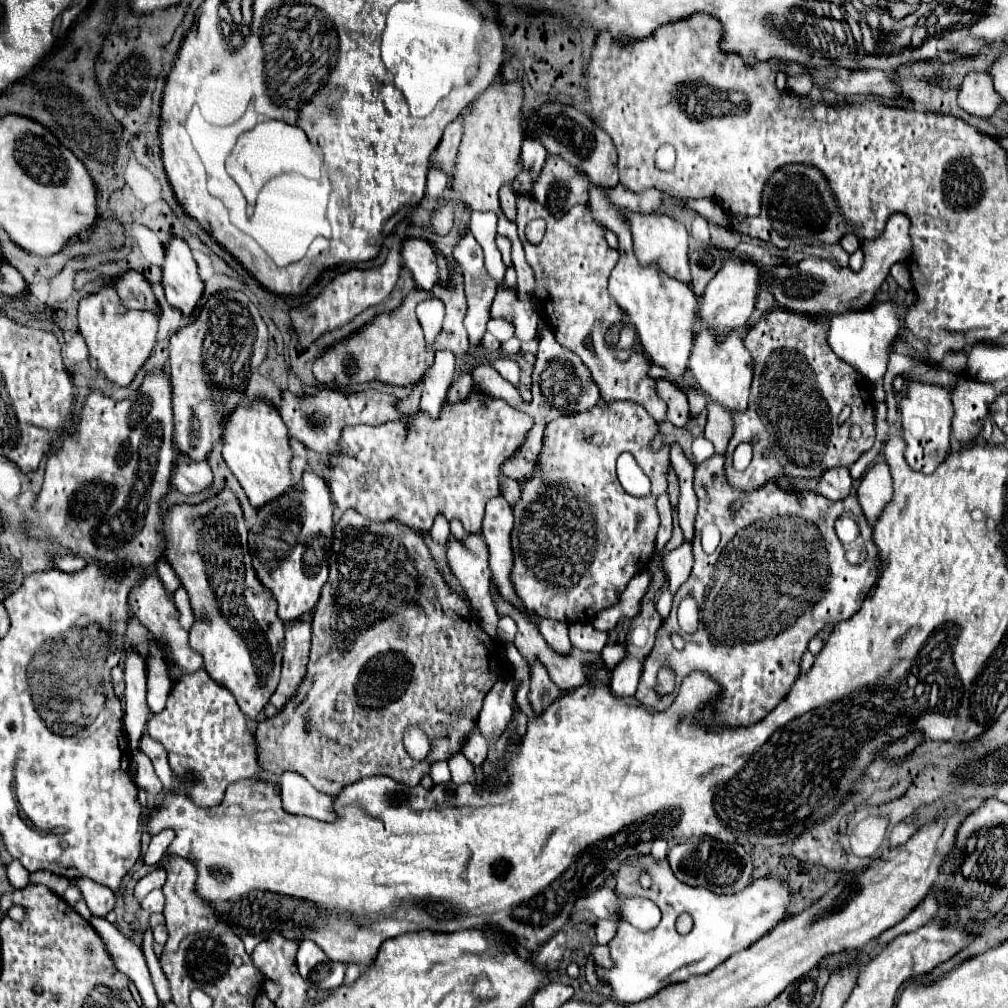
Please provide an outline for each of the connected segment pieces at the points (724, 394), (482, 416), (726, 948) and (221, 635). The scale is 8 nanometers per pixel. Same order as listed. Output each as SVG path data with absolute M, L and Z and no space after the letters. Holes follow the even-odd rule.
M701 329L693 339L689 369L697 379L699 389L715 403L723 405L729 411L745 411L749 399L749 387L753 379L753 359L743 347L741 331L727 333L721 341L715 339L713 329Z
M475 391L469 395L467 401L463 403L457 403L457 405L451 405L451 403L445 403L441 407L441 415L437 421L429 421L427 417L423 415L417 415L417 417L409 417L409 429L405 429L399 421L389 421L385 425L377 425L377 427L371 427L371 425L355 425L355 427L345 427L343 433L341 433L341 461L337 459L331 459L333 463L333 471L331 471L331 493L333 493L333 499L337 503L337 507L341 511L347 511L347 509L357 509L365 519L369 521L387 521L387 519L397 519L409 527L413 527L415 531L429 531L433 525L433 522L438 514L443 514L447 519L461 519L463 527L467 533L479 533L481 531L481 521L483 521L483 515L485 515L485 505L489 499L497 497L499 495L499 483L497 483L497 475L499 475L499 467L505 459L509 459L517 447L521 445L525 433L531 429L533 425L533 419L517 409L513 409L511 405L507 405L505 401L497 399L497 401L483 401Z
M633 855L621 863L617 873L619 899L633 895L633 877L639 873L639 869L647 869L653 875L653 887L649 891L641 891L639 895L649 897L653 903L657 903L663 919L655 929L639 931L619 915L617 933L607 943L613 967L607 969L595 963L599 979L611 987L611 1001L621 1005L641 1003L671 983L683 983L695 975L707 975L725 963L733 953L747 949L765 933L769 933L775 923L783 919L787 909L789 885L779 877L763 877L745 887L741 893L717 897L715 893L709 893L709 889L681 883L671 871L669 861L655 861L651 855ZM681 913L689 913L693 917L693 929L687 935L679 935L675 929L675 921Z
M221 489L217 495L199 505L173 505L163 515L161 533L165 539L165 557L187 591L195 613L195 623L189 631L191 649L203 655L209 677L229 689L241 711L255 719L269 703L269 697L279 683L283 659L283 621L277 615L277 601L273 593L261 585L257 573L253 571L247 549L247 525L239 497L229 489Z

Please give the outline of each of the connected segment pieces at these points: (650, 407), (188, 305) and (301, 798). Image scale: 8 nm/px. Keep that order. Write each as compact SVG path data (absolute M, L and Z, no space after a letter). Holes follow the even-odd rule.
M521 195L517 199L517 227L525 249L525 259L537 277L535 297L537 301L547 303L547 307L541 309L545 309L545 317L551 323L557 343L577 353L589 367L605 403L633 401L641 405L657 423L661 423L667 409L655 395L653 379L647 375L649 359L639 351L633 351L637 339L635 329L607 293L607 279L619 261L619 251L613 251L605 243L603 227L589 217L587 207L573 207L565 217L553 219L545 213L545 209L541 209L541 205L535 203L531 195ZM533 219L547 221L545 237L537 245L529 243L525 237L525 227ZM617 351L629 351L629 359L619 361Z
M171 235L171 239L165 243L161 283L167 301L185 315L195 309L203 293L203 281L197 275L197 265L193 261L191 249L177 235Z
M293 771L281 775L283 809L293 815L305 815L321 821L333 821L333 797L317 791L305 777Z

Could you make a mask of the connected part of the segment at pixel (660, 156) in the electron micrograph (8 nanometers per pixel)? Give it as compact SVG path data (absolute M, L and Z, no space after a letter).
M669 144L661 145L656 151L655 159L656 165L660 169L673 169L676 161L676 154L674 148Z

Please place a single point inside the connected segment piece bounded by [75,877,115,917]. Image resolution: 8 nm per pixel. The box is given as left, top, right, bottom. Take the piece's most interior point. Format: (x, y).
(100, 901)

